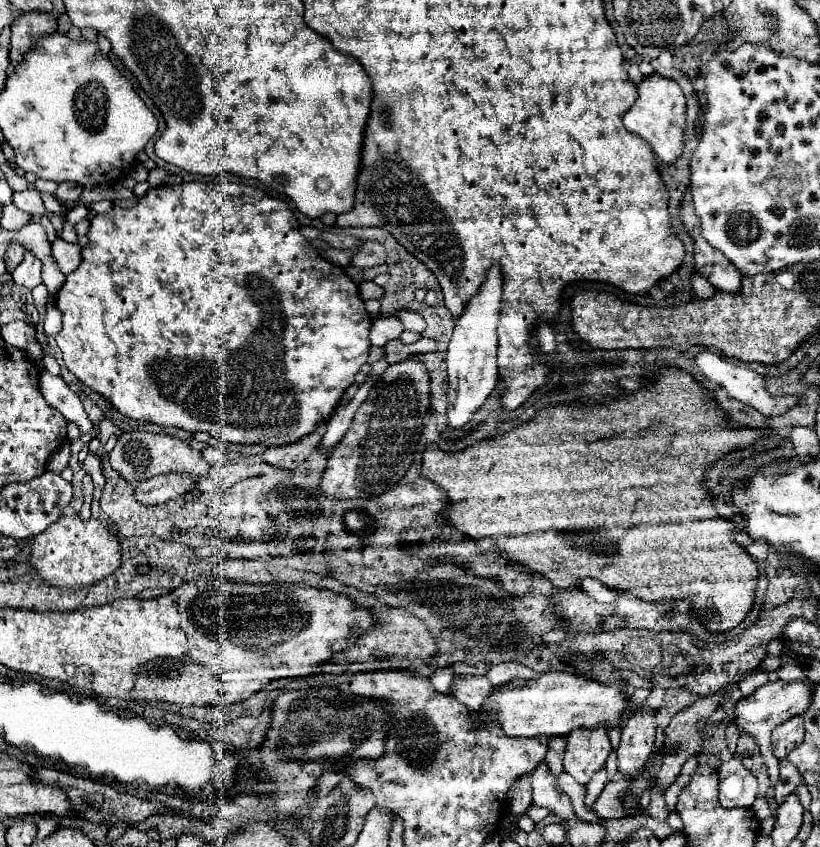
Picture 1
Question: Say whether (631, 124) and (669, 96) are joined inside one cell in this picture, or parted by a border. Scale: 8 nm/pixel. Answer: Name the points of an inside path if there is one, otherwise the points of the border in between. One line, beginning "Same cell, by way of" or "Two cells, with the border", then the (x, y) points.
Same cell, by way of (668, 101)

